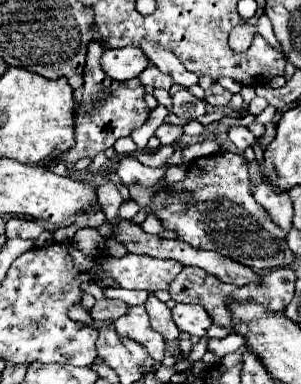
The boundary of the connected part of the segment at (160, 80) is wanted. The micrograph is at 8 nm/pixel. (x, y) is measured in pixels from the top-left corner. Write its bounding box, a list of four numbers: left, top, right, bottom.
[138,65,172,89]

